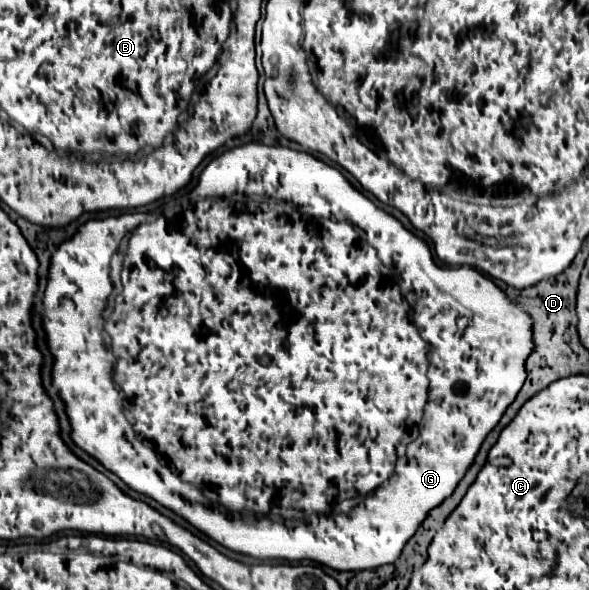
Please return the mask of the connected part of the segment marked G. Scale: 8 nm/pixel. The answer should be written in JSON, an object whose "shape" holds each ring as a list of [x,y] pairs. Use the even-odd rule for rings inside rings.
{"shape":[[[249,142],[249,144],[243,144],[243,146],[237,146],[237,148],[233,148],[233,150],[227,150],[227,152],[225,152],[225,154],[221,154],[221,156],[219,156],[219,158],[215,158],[215,160],[211,160],[211,162],[209,162],[209,164],[207,164],[207,166],[205,166],[205,170],[203,170],[203,172],[201,172],[201,176],[199,176],[199,184],[197,184],[197,186],[195,186],[195,190],[193,190],[193,194],[191,194],[191,206],[189,206],[189,208],[187,208],[187,210],[181,210],[181,212],[175,212],[175,214],[167,214],[167,216],[163,216],[163,218],[157,218],[157,220],[155,220],[155,222],[151,222],[151,220],[153,220],[153,216],[151,216],[151,214],[143,214],[143,212],[125,212],[125,213],[123,213],[123,214],[121,214],[121,215],[112,215],[112,216],[111,216],[111,218],[103,218],[103,220],[89,220],[89,222],[87,222],[87,224],[83,224],[83,226],[81,226],[81,228],[79,228],[79,232],[77,232],[77,234],[75,234],[75,236],[73,236],[73,238],[71,238],[71,240],[67,240],[67,242],[63,242],[63,244],[61,244],[61,246],[59,246],[59,248],[57,248],[57,250],[55,250],[55,254],[53,254],[53,258],[51,258],[51,268],[49,268],[49,282],[47,282],[47,288],[45,288],[45,296],[43,296],[43,316],[45,316],[45,320],[43,320],[43,326],[45,326],[45,332],[47,332],[47,344],[49,344],[49,348],[51,348],[51,352],[53,352],[53,356],[55,356],[55,366],[53,366],[53,382],[55,382],[55,386],[57,386],[57,388],[59,388],[59,394],[61,394],[61,398],[63,398],[63,400],[65,400],[65,404],[67,404],[67,416],[69,416],[69,420],[71,420],[71,428],[73,428],[73,434],[71,434],[71,438],[73,438],[73,442],[75,442],[75,444],[77,444],[77,446],[81,446],[81,448],[83,448],[83,450],[85,450],[85,452],[87,452],[87,454],[91,454],[91,456],[95,456],[95,458],[97,458],[97,460],[99,460],[99,462],[101,462],[101,464],[103,464],[103,466],[105,466],[105,468],[107,468],[107,470],[111,470],[111,472],[115,472],[115,474],[117,474],[117,476],[119,476],[119,478],[121,478],[121,480],[123,480],[123,482],[125,482],[125,484],[127,484],[127,486],[131,486],[131,488],[133,488],[133,490],[137,490],[137,492],[141,492],[141,494],[147,494],[147,496],[151,496],[151,498],[153,498],[153,500],[157,500],[157,502],[159,502],[159,504],[163,504],[163,506],[167,506],[167,508],[171,508],[171,510],[173,510],[173,512],[175,512],[175,514],[179,514],[179,516],[183,516],[183,518],[185,518],[185,520],[189,520],[189,522],[191,522],[191,524],[193,524],[193,526],[195,526],[195,528],[197,528],[197,530],[201,530],[201,532],[205,532],[205,534],[207,534],[207,536],[209,536],[209,538],[213,538],[213,540],[215,540],[215,542],[219,542],[219,544],[221,544],[221,546],[225,546],[225,548],[229,548],[229,550],[233,550],[233,552],[241,552],[241,554],[247,554],[247,556],[253,556],[253,558],[261,558],[261,560],[275,560],[275,558],[281,558],[281,560],[299,560],[299,558],[301,558],[301,560],[319,560],[319,562],[321,562],[321,564],[323,564],[323,566],[329,566],[329,568],[333,568],[333,570],[353,570],[353,572],[359,572],[359,570],[365,570],[365,569],[373,569],[373,568],[377,568],[377,567],[379,567],[379,566],[382,566],[382,565],[384,565],[384,564],[387,564],[387,563],[394,563],[394,562],[395,562],[395,560],[397,560],[397,558],[398,558],[398,557],[399,557],[399,555],[400,555],[400,554],[401,554],[401,550],[403,550],[403,546],[405,546],[405,542],[407,542],[407,540],[409,540],[409,538],[411,538],[411,536],[413,536],[413,534],[415,534],[415,530],[417,530],[417,528],[419,528],[419,524],[421,524],[421,522],[423,522],[423,520],[425,520],[425,516],[427,516],[427,512],[429,512],[429,510],[431,510],[431,508],[435,508],[435,506],[439,506],[439,504],[441,504],[441,502],[443,502],[443,500],[445,500],[445,498],[447,498],[447,496],[449,496],[449,494],[451,494],[451,492],[453,492],[453,490],[455,490],[455,486],[457,486],[457,482],[459,482],[459,480],[461,480],[461,478],[463,478],[463,474],[465,474],[465,472],[467,472],[467,468],[469,468],[469,466],[471,466],[471,464],[473,464],[473,460],[475,460],[475,454],[477,454],[477,452],[479,452],[479,446],[481,446],[481,444],[483,444],[483,440],[485,440],[485,436],[487,436],[487,434],[489,434],[489,432],[491,432],[491,430],[493,430],[493,428],[495,428],[495,424],[497,424],[497,422],[499,422],[499,420],[501,420],[501,416],[503,416],[503,412],[505,412],[505,410],[507,410],[507,406],[509,406],[509,404],[511,404],[511,402],[513,402],[513,400],[515,400],[515,396],[517,396],[517,392],[519,392],[519,390],[521,390],[521,386],[523,386],[523,382],[525,382],[525,370],[523,370],[523,366],[525,366],[525,360],[527,360],[527,354],[531,354],[531,318],[529,318],[529,316],[527,316],[527,314],[525,314],[525,312],[523,312],[523,310],[519,310],[519,306],[515,306],[515,304],[513,304],[513,302],[511,302],[511,300],[509,300],[509,298],[507,298],[507,296],[505,296],[505,294],[503,294],[503,290],[499,290],[499,288],[497,288],[497,286],[495,286],[495,284],[493,284],[493,282],[491,282],[491,280],[489,280],[489,278],[485,278],[485,276],[483,276],[483,274],[481,274],[481,272],[477,272],[477,270],[473,270],[473,268],[441,268],[441,266],[437,266],[437,264],[435,264],[435,262],[433,262],[433,258],[431,258],[431,250],[429,250],[429,244],[427,244],[427,242],[425,242],[425,240],[423,240],[423,238],[419,238],[419,236],[415,236],[415,234],[413,234],[413,232],[409,232],[409,230],[407,230],[407,228],[405,228],[405,226],[401,226],[401,222],[399,222],[399,220],[397,220],[397,218],[393,218],[393,216],[389,216],[389,214],[387,214],[387,212],[383,212],[383,210],[381,210],[381,208],[377,208],[377,206],[375,206],[375,204],[373,204],[373,202],[371,202],[371,200],[369,200],[369,198],[367,198],[367,196],[363,196],[363,194],[361,194],[361,192],[357,192],[357,190],[355,190],[355,188],[353,188],[353,186],[351,186],[351,184],[349,184],[349,182],[347,182],[347,180],[345,180],[345,176],[343,176],[343,174],[341,174],[341,172],[339,172],[339,170],[337,170],[337,168],[333,168],[333,166],[329,166],[329,164],[325,164],[325,162],[323,162],[323,160],[319,160],[319,158],[315,158],[315,156],[311,156],[311,154],[307,154],[307,152],[297,152],[297,150],[291,150],[291,148],[283,148],[283,146],[265,146],[265,144],[255,144],[255,142]],[[355,226],[357,226],[357,228],[361,228],[361,230],[363,230],[363,232],[365,232],[365,236],[367,236],[367,240],[369,240],[369,242],[367,242],[367,244],[369,244],[369,246],[363,246],[363,244],[361,244],[361,242],[359,242],[359,236],[357,236],[357,232],[355,232]],[[131,228],[137,228],[137,230],[135,230],[135,232],[133,232],[133,236],[131,236],[131,240],[129,240],[129,254],[127,254],[127,258],[125,258],[125,266],[123,266],[123,272],[121,272],[121,282],[123,282],[123,292],[121,292],[121,294],[119,294],[119,296],[117,296],[117,300],[115,300],[115,310],[113,310],[113,314],[111,314],[111,318],[109,318],[109,320],[107,320],[107,334],[109,334],[109,336],[111,336],[111,352],[113,352],[113,354],[115,354],[115,356],[113,356],[113,354],[111,354],[111,352],[109,352],[109,350],[107,350],[107,346],[105,346],[105,340],[103,340],[103,324],[105,324],[105,316],[103,316],[103,306],[107,306],[107,304],[109,304],[109,298],[111,298],[111,296],[115,296],[115,284],[113,284],[113,282],[111,282],[111,276],[109,276],[109,270],[111,270],[111,256],[113,256],[113,252],[115,252],[115,248],[119,248],[119,244],[121,244],[121,240],[123,240],[123,238],[125,238],[125,236],[127,236],[127,232],[129,232],[129,230],[131,230]],[[377,254],[378,254],[378,257],[379,257],[379,258],[380,258],[380,259],[381,259],[381,261],[382,261],[382,262],[383,262],[383,264],[387,264],[387,263],[389,263],[389,264],[392,264],[392,265],[393,265],[393,266],[394,266],[394,270],[395,270],[395,272],[397,272],[397,274],[399,274],[399,276],[401,276],[401,278],[403,278],[403,281],[399,281],[399,286],[397,286],[397,284],[395,284],[395,280],[393,280],[393,272],[389,272],[389,268],[385,268],[385,266],[383,266],[383,264],[381,264],[381,262],[379,262],[379,258],[377,258]],[[115,382],[117,382],[117,386],[119,386],[119,388],[121,388],[121,390],[123,390],[123,392],[125,392],[125,398],[127,398],[127,402],[129,402],[129,404],[131,404],[131,410],[129,410],[129,414],[131,414],[131,416],[129,416],[129,421],[128,421],[128,420],[127,420],[127,418],[126,418],[126,416],[125,416],[125,407],[124,407],[124,405],[126,405],[126,402],[125,402],[125,401],[124,401],[124,400],[123,400],[123,398],[115,398]],[[129,422],[131,422],[131,424],[133,424],[133,428],[135,428],[135,430],[137,430],[137,432],[145,432],[145,436],[147,436],[147,438],[149,438],[149,440],[151,440],[151,442],[153,442],[153,446],[155,446],[155,450],[157,450],[157,454],[159,454],[159,456],[161,456],[161,458],[165,458],[165,462],[167,462],[167,464],[169,464],[169,466],[171,466],[171,468],[173,468],[173,470],[175,470],[175,472],[179,472],[179,474],[181,474],[181,476],[183,476],[183,478],[185,478],[185,480],[189,480],[189,482],[195,482],[195,484],[199,484],[199,486],[207,486],[207,488],[209,488],[209,490],[207,490],[207,492],[205,492],[205,496],[207,496],[207,498],[209,498],[209,502],[211,502],[211,504],[215,504],[215,506],[211,506],[211,504],[197,504],[197,502],[189,502],[189,500],[185,500],[185,498],[183,498],[183,496],[181,496],[181,494],[177,494],[177,492],[175,492],[175,490],[171,490],[171,488],[167,488],[167,490],[163,490],[163,492],[161,492],[161,490],[159,490],[159,474],[157,474],[157,472],[155,472],[155,470],[153,470],[153,468],[149,468],[149,466],[147,466],[147,464],[145,464],[145,462],[141,462],[141,460],[139,460],[139,456],[137,456],[137,452],[135,452],[135,448],[133,448],[133,446],[131,446],[131,442],[129,442],[129,440],[127,440],[127,436],[125,436],[125,432],[123,432],[123,430],[124,430],[124,429],[125,429],[125,428],[126,428],[126,427],[127,427],[127,425],[128,425],[128,424],[130,424],[130,423],[129,423]],[[341,490],[347,490],[347,492],[349,492],[349,496],[353,496],[353,492],[357,492],[357,494],[359,494],[359,496],[363,496],[363,500],[361,500],[361,502],[359,502],[359,506],[355,506],[355,508],[351,508],[351,512],[349,512],[349,514],[343,514],[343,512],[333,512],[333,506],[335,506],[335,502],[339,502],[339,500],[343,500],[343,498],[345,498],[345,496],[347,496],[347,494],[345,494],[345,492],[341,492]],[[297,512],[299,512],[299,514],[301,514],[301,522],[299,522],[299,524],[297,524],[297,526],[287,526],[287,524],[285,524],[285,520],[289,520],[289,518],[291,518],[291,516],[297,516]]]}

